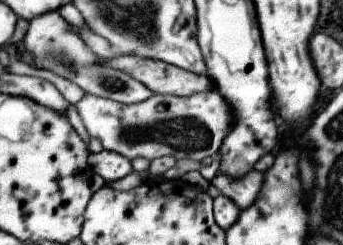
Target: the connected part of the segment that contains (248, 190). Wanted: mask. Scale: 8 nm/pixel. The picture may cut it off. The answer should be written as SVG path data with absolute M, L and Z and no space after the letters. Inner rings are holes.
M251 169L243 177L231 179L221 171L217 171L208 183L213 185L221 196L227 196L241 210L247 209L255 201L263 183L263 175Z

